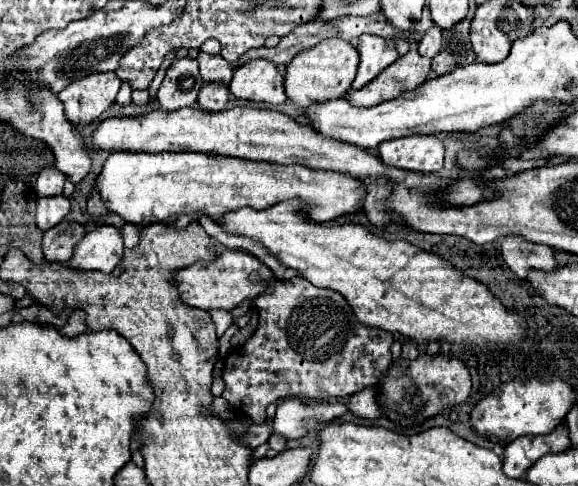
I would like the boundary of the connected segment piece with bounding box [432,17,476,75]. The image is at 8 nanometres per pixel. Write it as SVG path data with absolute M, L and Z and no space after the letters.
M466 17L466 19L462 19L462 23L456 23L452 29L442 31L444 47L432 59L432 71L436 75L444 75L456 67L470 65L476 59L472 45L470 45L470 39L468 39L470 37L468 35L470 23L472 23L472 19Z

